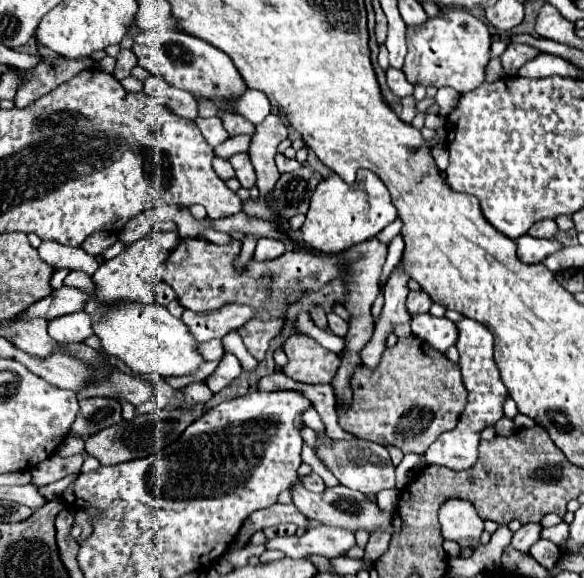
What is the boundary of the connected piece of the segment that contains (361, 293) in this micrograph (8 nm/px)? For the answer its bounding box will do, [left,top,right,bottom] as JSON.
[332,237,388,405]

